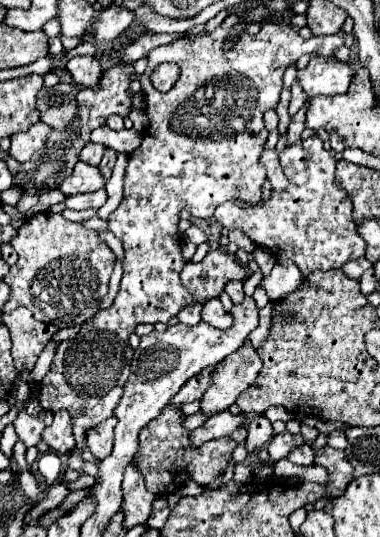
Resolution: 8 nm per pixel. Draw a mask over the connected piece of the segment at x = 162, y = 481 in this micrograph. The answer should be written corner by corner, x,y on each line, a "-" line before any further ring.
168,404
158,418
154,418
146,428
140,432
140,444
138,444
138,456
134,458
144,474
146,488
154,492
156,496
166,496
174,490
178,490
184,482
194,480
200,486
208,486
208,482
222,474
226,470
228,460
232,458
232,450
238,442
247,438
247,429
244,426
235,430
231,435
224,436
202,444
202,448
190,448
188,430
182,428
182,414
174,408
174,404

